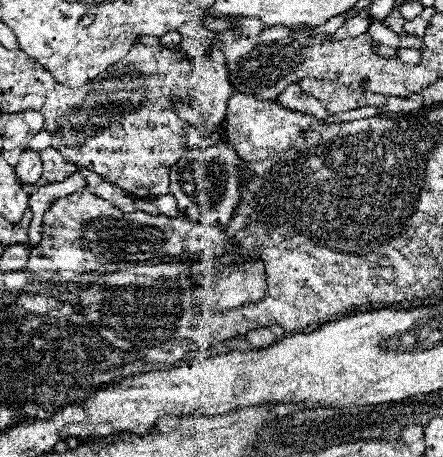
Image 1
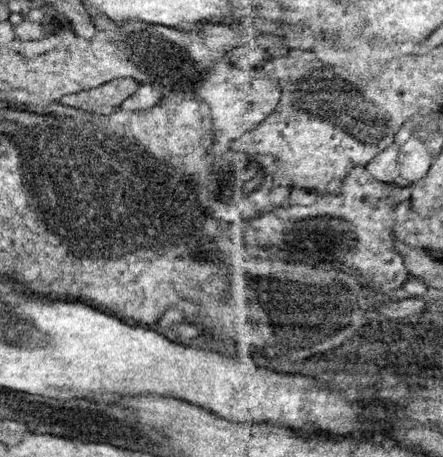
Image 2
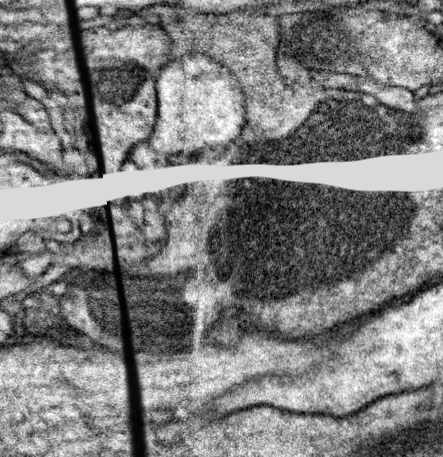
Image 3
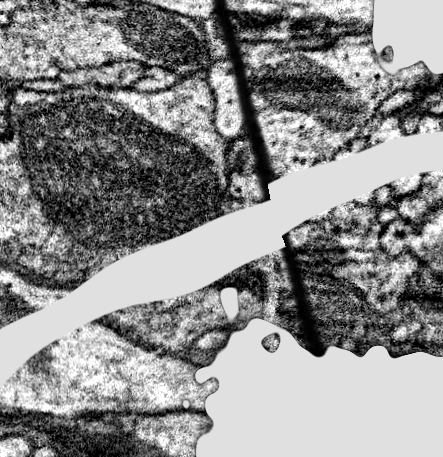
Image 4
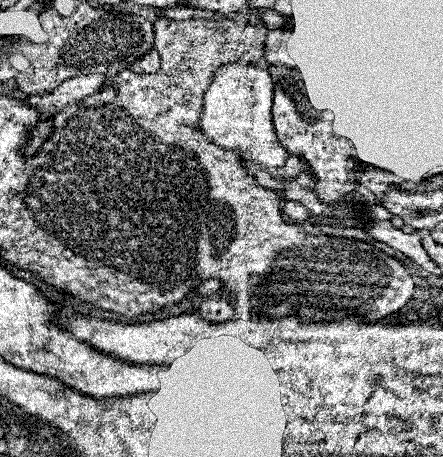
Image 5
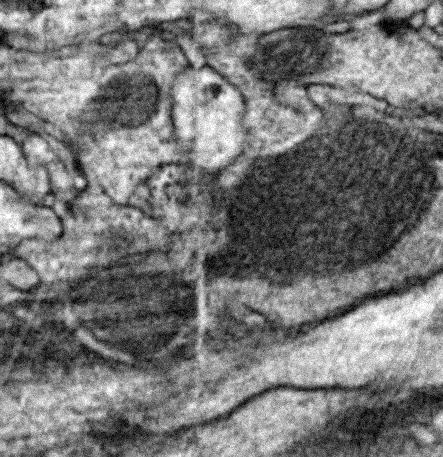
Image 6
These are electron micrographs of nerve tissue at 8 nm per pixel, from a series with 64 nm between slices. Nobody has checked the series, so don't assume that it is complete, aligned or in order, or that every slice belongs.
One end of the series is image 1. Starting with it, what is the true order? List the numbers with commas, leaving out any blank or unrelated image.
1, 2, 4, 6, 3, 5

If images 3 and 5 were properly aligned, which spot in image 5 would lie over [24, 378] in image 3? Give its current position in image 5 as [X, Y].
[424, 363]

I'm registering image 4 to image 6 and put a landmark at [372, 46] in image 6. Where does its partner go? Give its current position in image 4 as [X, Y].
[70, 14]

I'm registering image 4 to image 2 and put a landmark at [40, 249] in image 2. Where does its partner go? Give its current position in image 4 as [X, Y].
[44, 240]

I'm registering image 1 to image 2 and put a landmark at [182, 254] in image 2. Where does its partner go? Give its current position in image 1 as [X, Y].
[256, 256]

